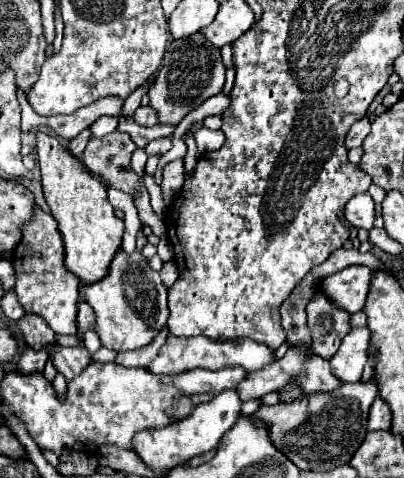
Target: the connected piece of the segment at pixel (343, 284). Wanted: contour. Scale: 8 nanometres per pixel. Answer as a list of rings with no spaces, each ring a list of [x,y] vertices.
[[[353,265],[325,277],[321,281],[321,293],[343,311],[357,313],[363,309],[367,301],[369,283],[371,283],[371,269],[363,265]]]

